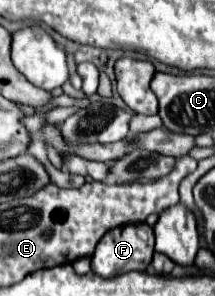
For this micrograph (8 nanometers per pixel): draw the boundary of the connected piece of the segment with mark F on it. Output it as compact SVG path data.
M147 223L117 227L105 233L103 239L97 243L97 249L91 257L91 269L105 279L129 271L145 271L153 259L153 253L155 253L155 237L153 237L153 229Z

